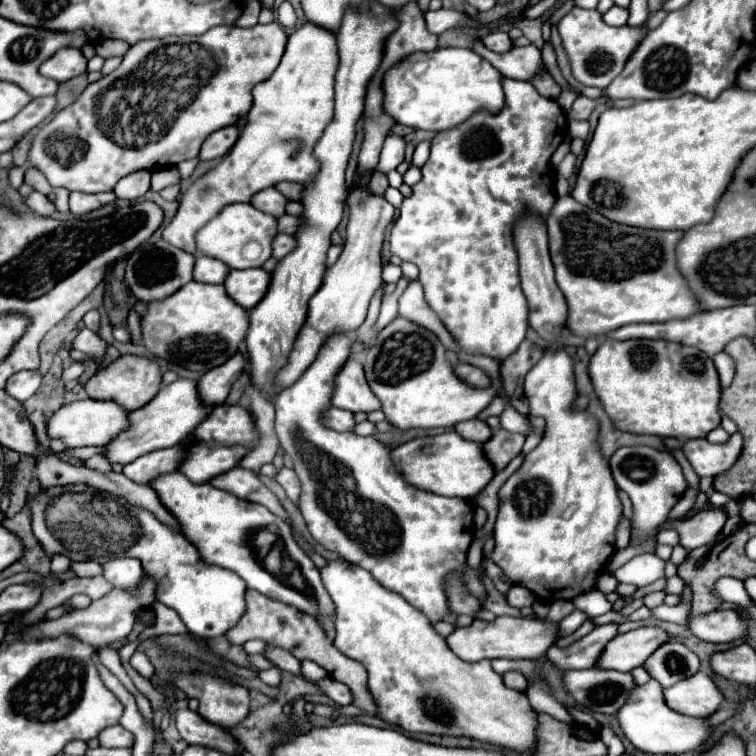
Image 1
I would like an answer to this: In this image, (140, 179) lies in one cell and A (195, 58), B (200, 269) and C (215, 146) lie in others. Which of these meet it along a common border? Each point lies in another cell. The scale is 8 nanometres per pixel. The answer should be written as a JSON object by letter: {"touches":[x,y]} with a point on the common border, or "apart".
{"A":{"touches":[129,175]},"B":"apart","C":"apart"}

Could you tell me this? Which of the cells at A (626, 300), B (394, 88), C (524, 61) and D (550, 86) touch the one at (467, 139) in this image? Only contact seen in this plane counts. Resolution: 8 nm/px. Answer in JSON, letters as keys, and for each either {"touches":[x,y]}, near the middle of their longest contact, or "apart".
{"A":{"touches":[550,208]},"B":{"touches":[481,109]},"C":{"touches":[516,78]},"D":{"touches":[540,92]}}

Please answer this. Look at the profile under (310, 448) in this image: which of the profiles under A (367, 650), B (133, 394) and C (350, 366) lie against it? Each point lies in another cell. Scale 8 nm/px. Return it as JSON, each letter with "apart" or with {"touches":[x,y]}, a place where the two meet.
{"A":{"touches":[389,589]},"B":"apart","C":{"touches":[333,380]}}

